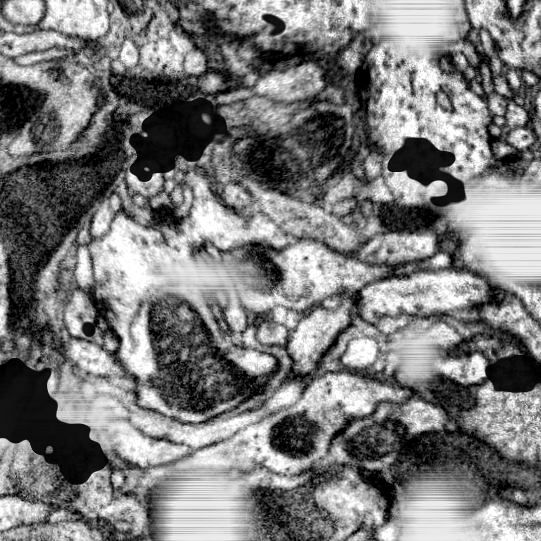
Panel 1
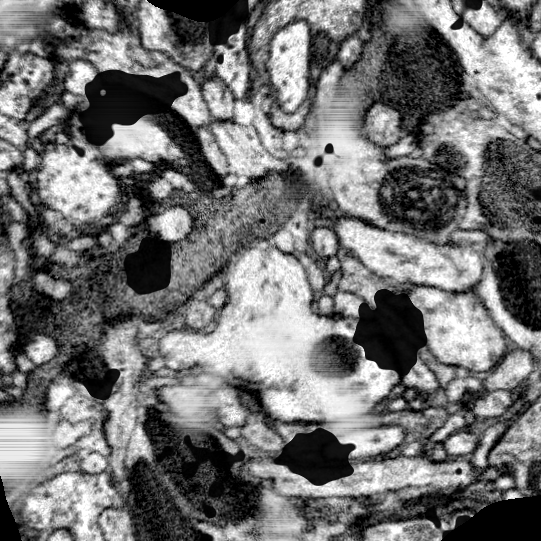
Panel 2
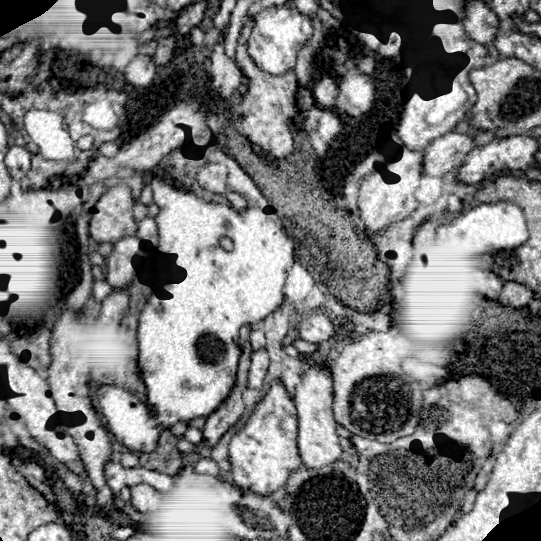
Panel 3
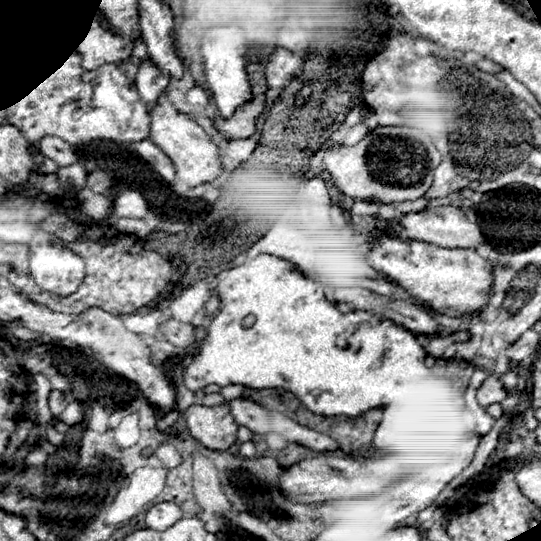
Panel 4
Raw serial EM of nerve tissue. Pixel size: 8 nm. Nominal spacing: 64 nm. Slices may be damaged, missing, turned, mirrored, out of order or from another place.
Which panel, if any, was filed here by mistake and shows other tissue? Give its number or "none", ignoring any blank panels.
none

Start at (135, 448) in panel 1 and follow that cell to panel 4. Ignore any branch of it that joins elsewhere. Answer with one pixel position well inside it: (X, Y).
(454, 282)

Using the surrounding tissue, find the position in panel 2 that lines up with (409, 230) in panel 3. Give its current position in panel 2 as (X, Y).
(268, 134)

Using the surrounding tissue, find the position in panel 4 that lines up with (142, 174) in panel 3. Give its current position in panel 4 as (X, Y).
(182, 397)

